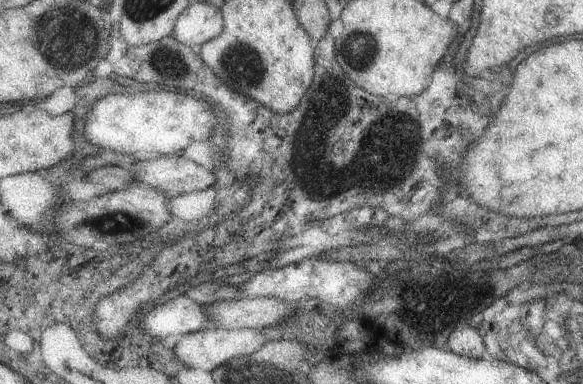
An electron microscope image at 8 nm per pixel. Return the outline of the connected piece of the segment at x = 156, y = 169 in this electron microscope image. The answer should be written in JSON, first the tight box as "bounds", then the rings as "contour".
{"bounds":[128,154,216,195],"contour":[[[177,154],[145,157],[143,160],[140,157],[136,157],[128,168],[134,174],[134,178],[136,178],[138,183],[150,184],[150,186],[166,192],[167,195],[190,194],[206,190],[216,184],[216,169],[206,168],[193,160],[188,160],[188,158]]]}

